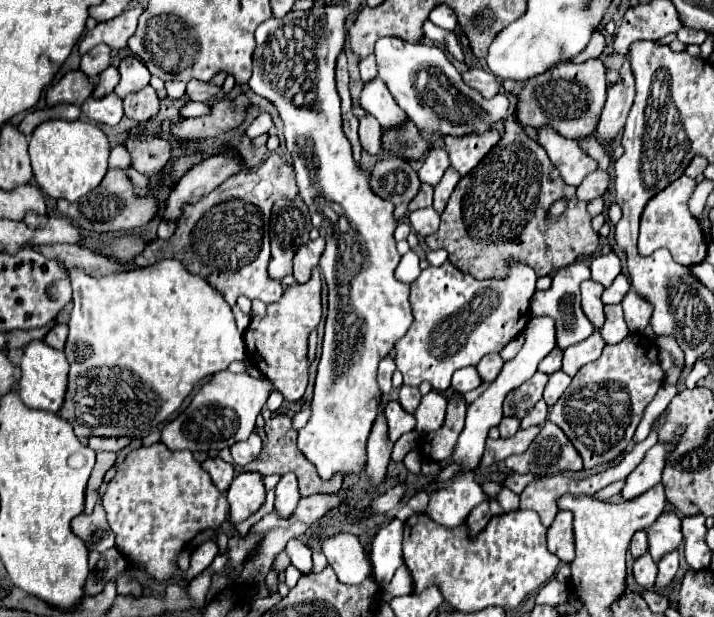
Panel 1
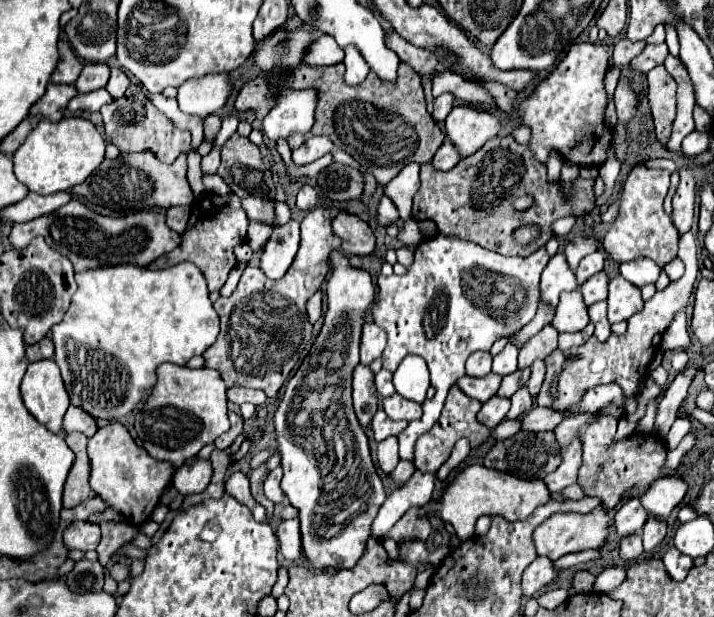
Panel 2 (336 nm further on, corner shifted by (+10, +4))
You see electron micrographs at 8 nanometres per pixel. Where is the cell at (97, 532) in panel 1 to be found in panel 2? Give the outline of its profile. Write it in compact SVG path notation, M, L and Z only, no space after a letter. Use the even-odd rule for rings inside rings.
M74 522L64 530L64 546L68 550L96 550L100 542L100 526L88 522Z

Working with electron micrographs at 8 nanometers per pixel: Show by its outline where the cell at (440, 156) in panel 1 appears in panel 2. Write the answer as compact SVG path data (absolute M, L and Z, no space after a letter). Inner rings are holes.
M412 162L406 164L406 168L388 182L388 186L384 186L384 194L394 202L394 206L398 208L398 214L402 220L410 220L410 206L412 206L412 198L420 188L420 164Z

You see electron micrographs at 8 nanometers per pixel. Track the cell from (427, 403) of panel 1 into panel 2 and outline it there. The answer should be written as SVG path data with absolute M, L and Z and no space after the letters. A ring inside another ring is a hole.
M392 394L392 396L384 398L382 408L392 420L408 420L408 422L412 422L412 420L418 420L422 416L422 406L412 402L412 400L402 398L400 394Z

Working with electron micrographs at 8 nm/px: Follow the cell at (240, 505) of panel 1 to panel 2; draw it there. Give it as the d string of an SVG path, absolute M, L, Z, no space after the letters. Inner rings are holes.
M234 472L228 480L226 480L226 492L236 498L240 504L248 506L252 512L254 512L254 518L258 522L268 522L268 512L252 498L250 494L250 480L246 474L242 472Z

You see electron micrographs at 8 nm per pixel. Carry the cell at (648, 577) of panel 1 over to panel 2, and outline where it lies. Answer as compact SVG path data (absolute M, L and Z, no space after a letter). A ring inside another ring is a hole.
M640 534L624 536L620 542L620 558L622 560L634 560L642 554L642 538Z

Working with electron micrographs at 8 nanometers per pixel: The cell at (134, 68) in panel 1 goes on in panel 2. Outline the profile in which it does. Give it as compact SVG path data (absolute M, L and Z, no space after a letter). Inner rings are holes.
M114 66L114 68L112 68L112 76L110 76L108 84L106 84L106 90L110 92L110 96L112 96L112 98L122 98L128 86L130 86L130 80L128 80L128 76L124 74L124 70Z

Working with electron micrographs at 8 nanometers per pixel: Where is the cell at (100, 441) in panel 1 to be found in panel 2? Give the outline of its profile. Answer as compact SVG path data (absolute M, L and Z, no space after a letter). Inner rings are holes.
M70 406L66 416L64 416L64 430L70 432L82 432L88 438L96 432L96 420L92 416L88 416L88 412L82 412L82 408L78 406Z

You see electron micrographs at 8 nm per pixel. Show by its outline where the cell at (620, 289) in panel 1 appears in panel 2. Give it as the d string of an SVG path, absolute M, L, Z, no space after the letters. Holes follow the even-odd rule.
M598 272L596 276L592 276L588 282L584 282L580 286L580 292L584 296L584 304L592 306L594 302L606 300L608 296L608 278L604 272Z

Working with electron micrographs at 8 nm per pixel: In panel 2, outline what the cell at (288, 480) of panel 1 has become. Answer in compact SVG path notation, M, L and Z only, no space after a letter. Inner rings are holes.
M278 466L276 470L272 470L264 482L264 494L266 498L270 498L272 502L282 502L284 500L284 492L280 490L280 480L282 480L282 468Z

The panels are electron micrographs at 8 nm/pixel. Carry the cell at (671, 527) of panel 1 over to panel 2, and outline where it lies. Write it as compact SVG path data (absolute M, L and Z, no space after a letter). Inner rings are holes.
M680 476L660 478L650 484L646 494L640 498L640 502L648 510L648 514L660 516L662 520L666 520L670 516L670 512L680 504L686 490L688 490L688 486Z

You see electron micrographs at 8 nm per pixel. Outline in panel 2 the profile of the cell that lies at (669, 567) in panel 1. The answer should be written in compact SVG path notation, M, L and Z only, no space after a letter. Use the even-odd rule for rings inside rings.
M648 516L642 538L644 538L644 550L650 552L654 546L658 546L666 536L666 520L658 520L656 516Z

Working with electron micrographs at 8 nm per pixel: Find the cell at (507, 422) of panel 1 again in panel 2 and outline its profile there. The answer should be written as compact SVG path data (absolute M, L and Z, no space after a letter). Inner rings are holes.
M492 396L486 404L482 404L482 410L478 412L478 422L492 430L506 418L508 408L510 408L510 400L508 398Z

